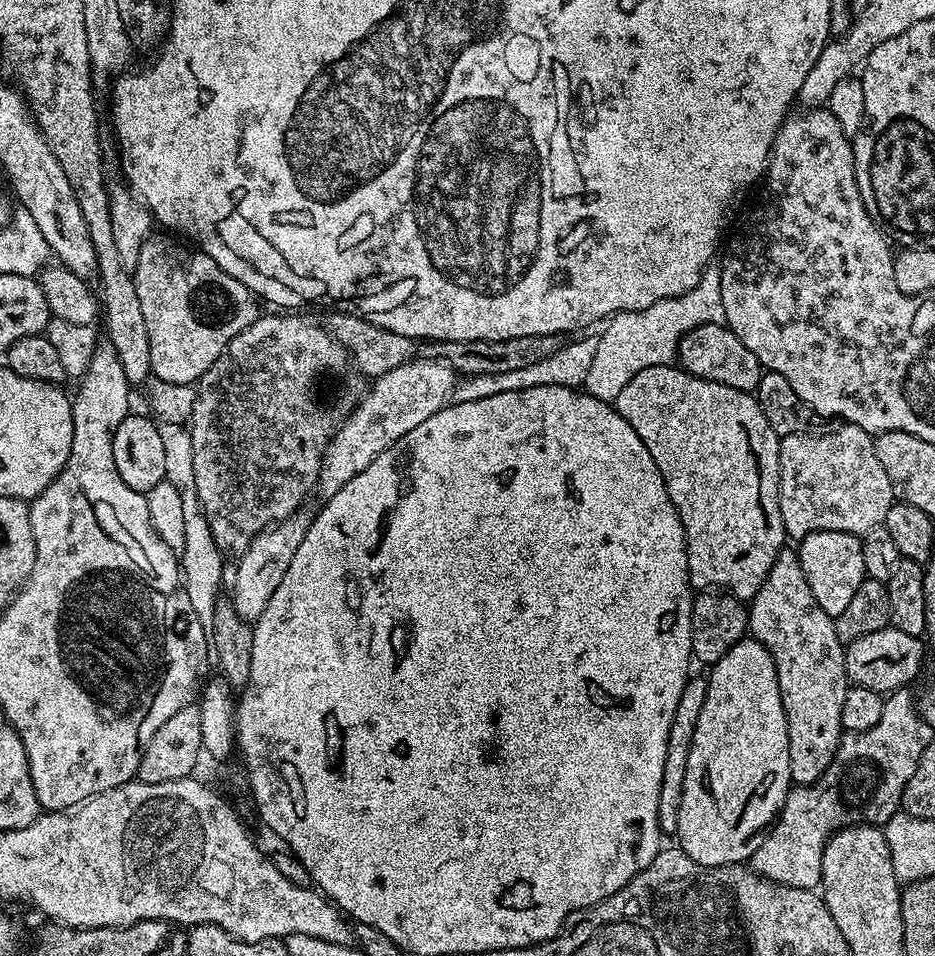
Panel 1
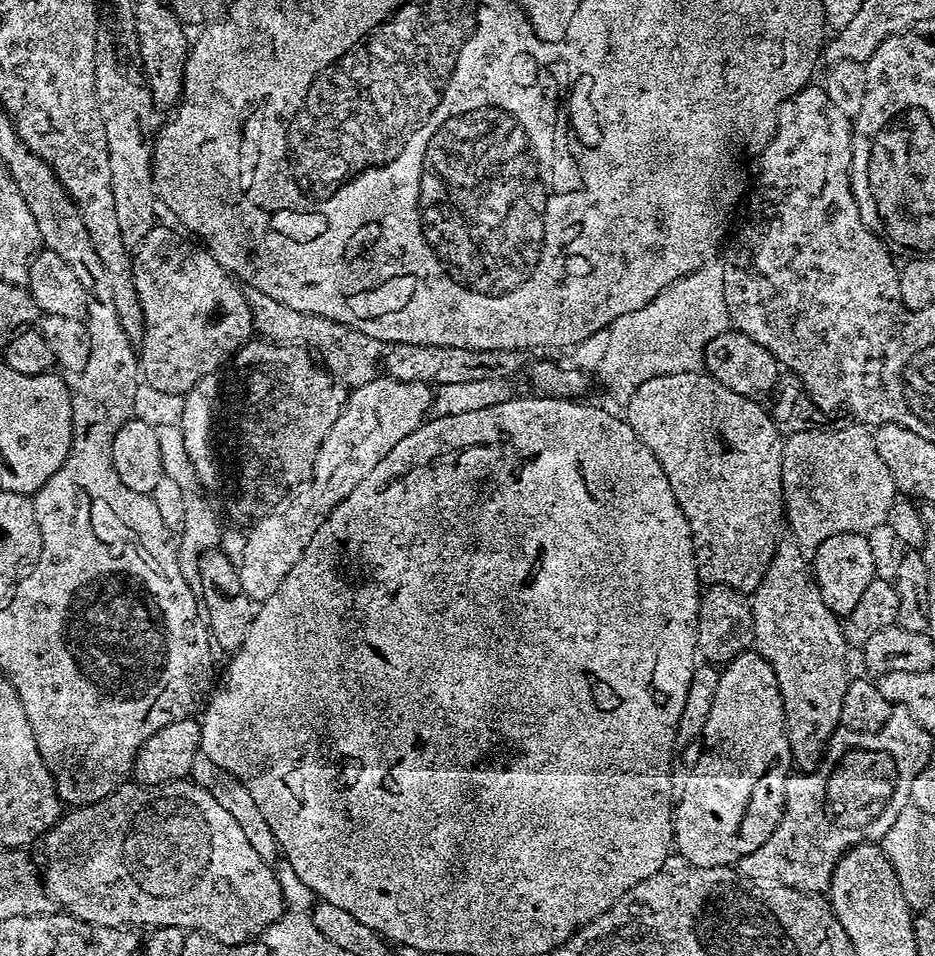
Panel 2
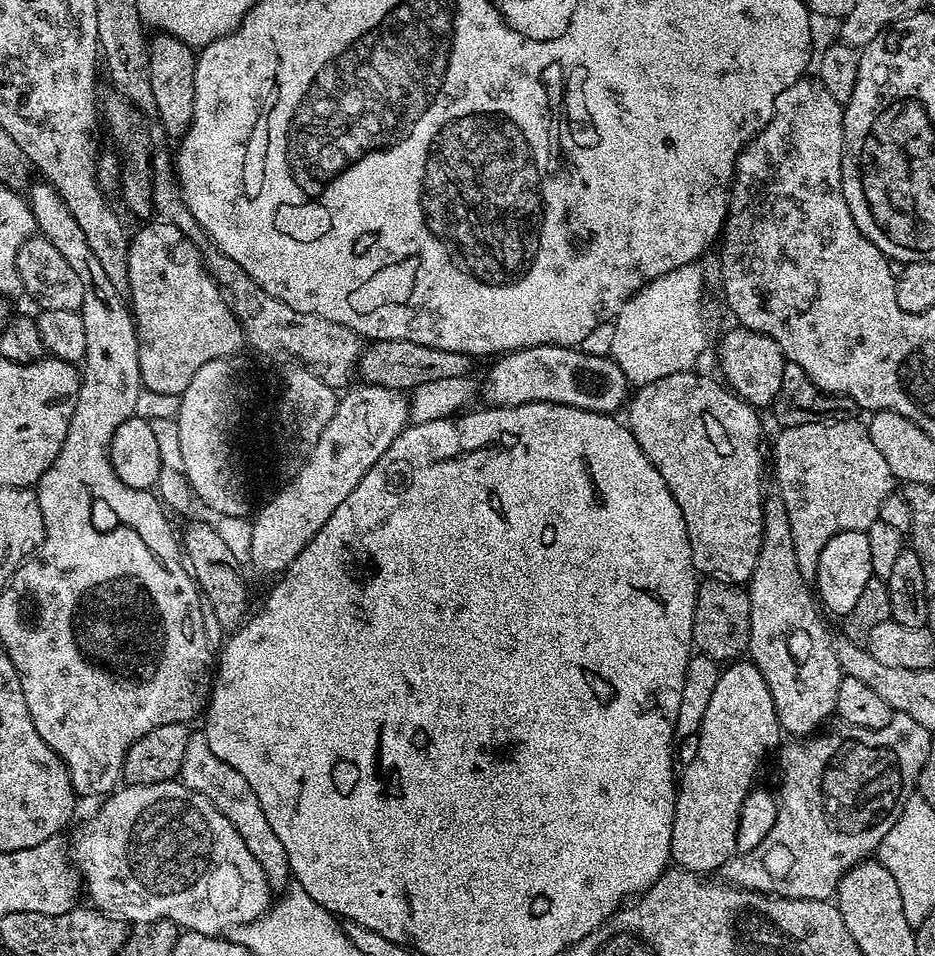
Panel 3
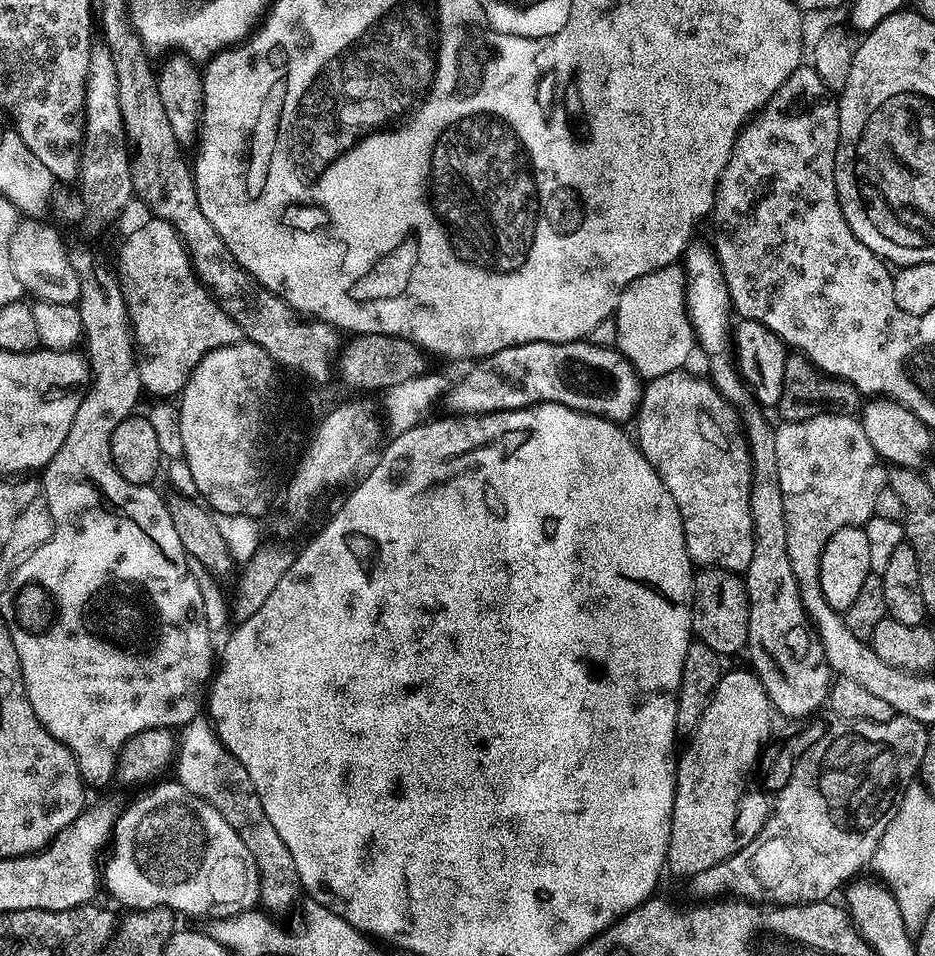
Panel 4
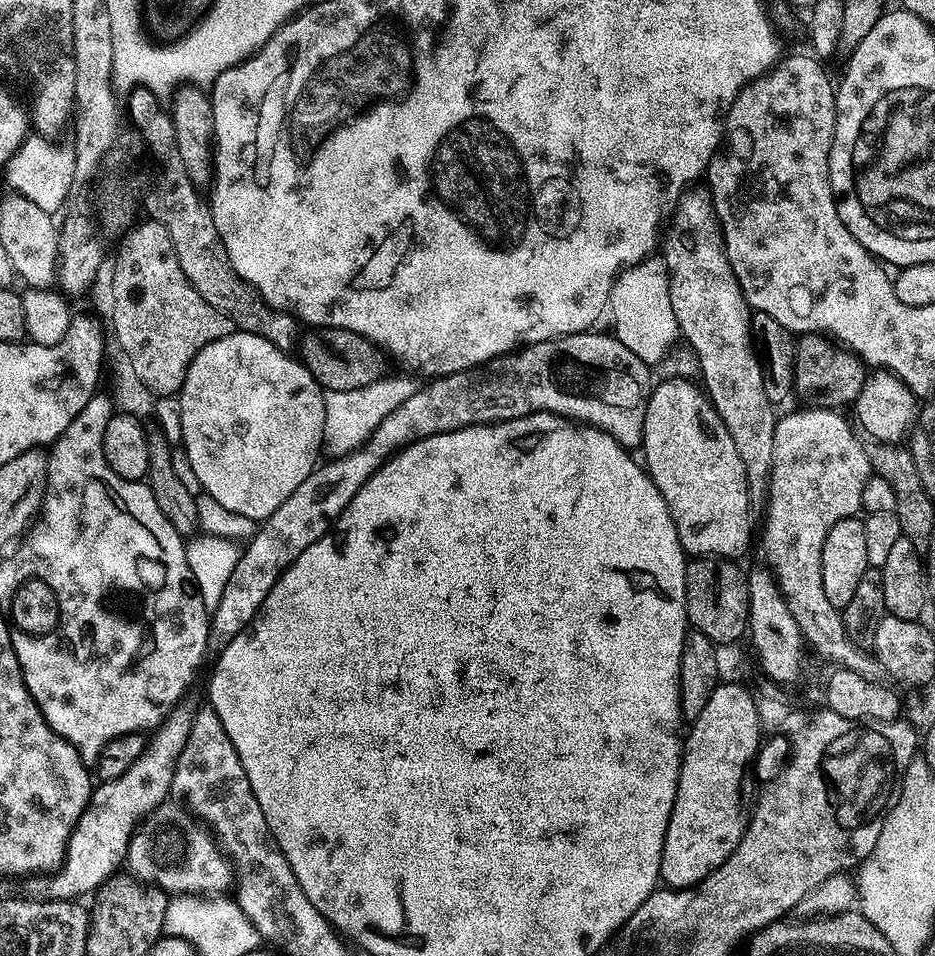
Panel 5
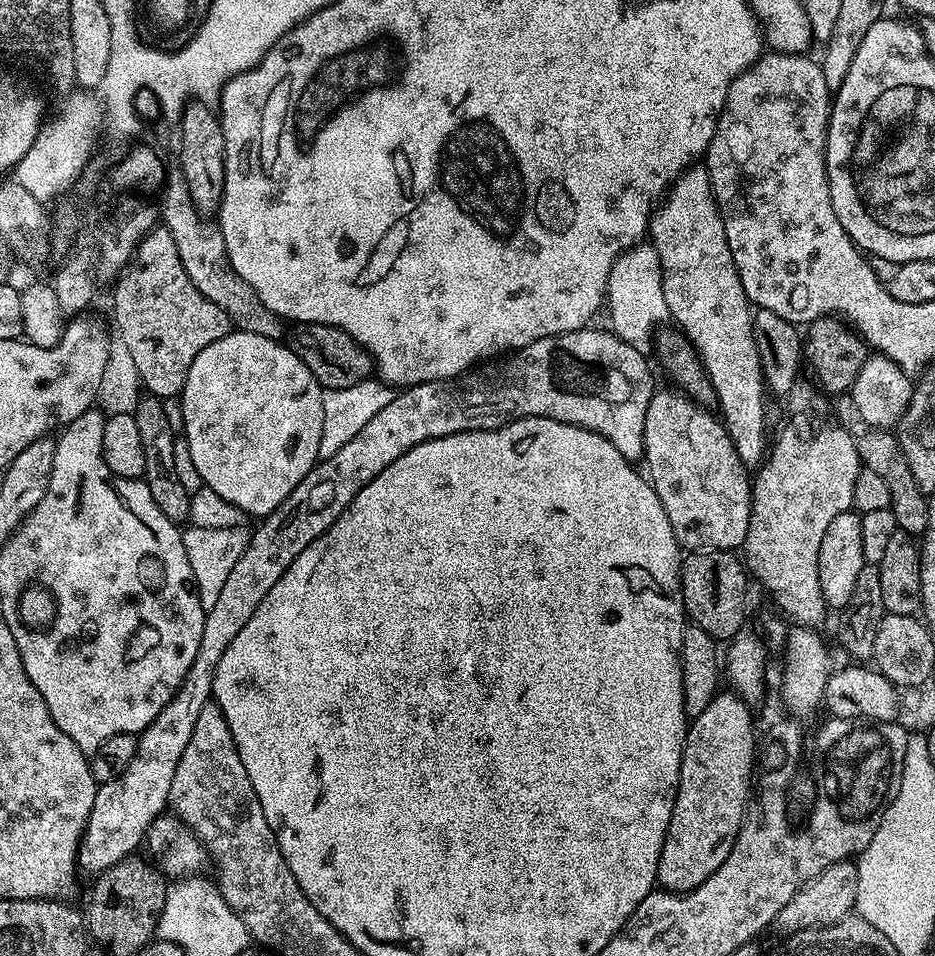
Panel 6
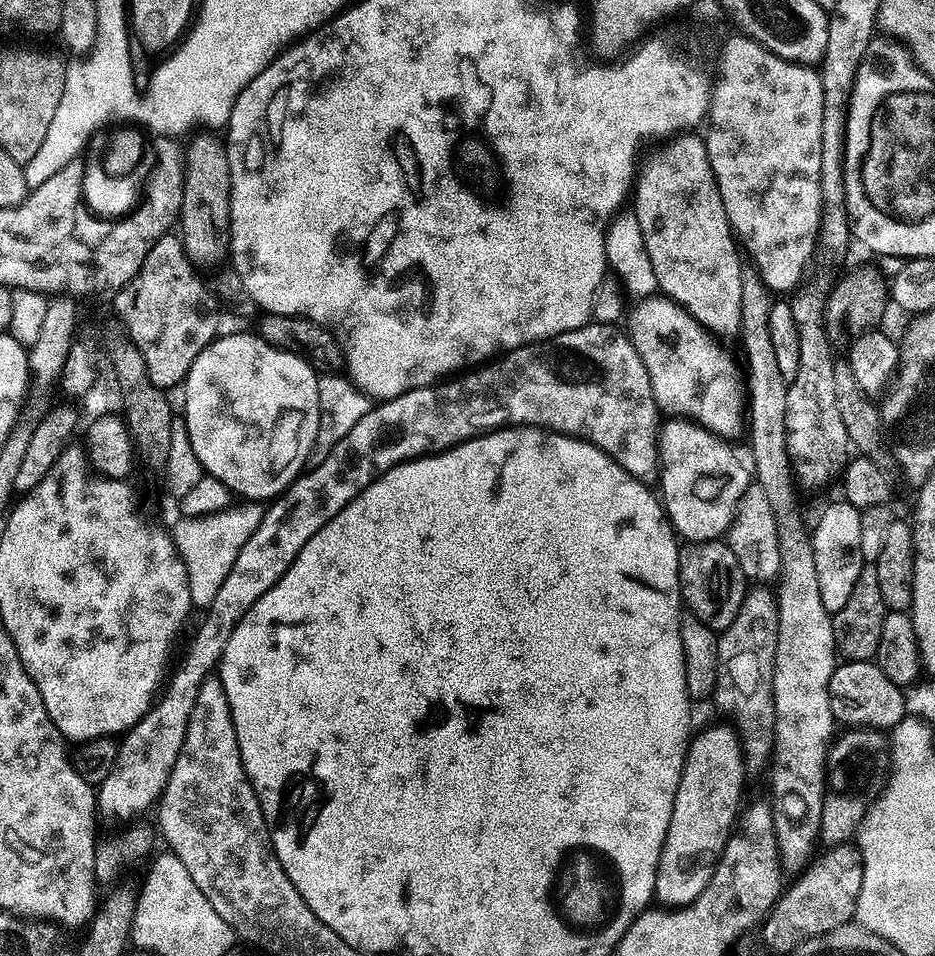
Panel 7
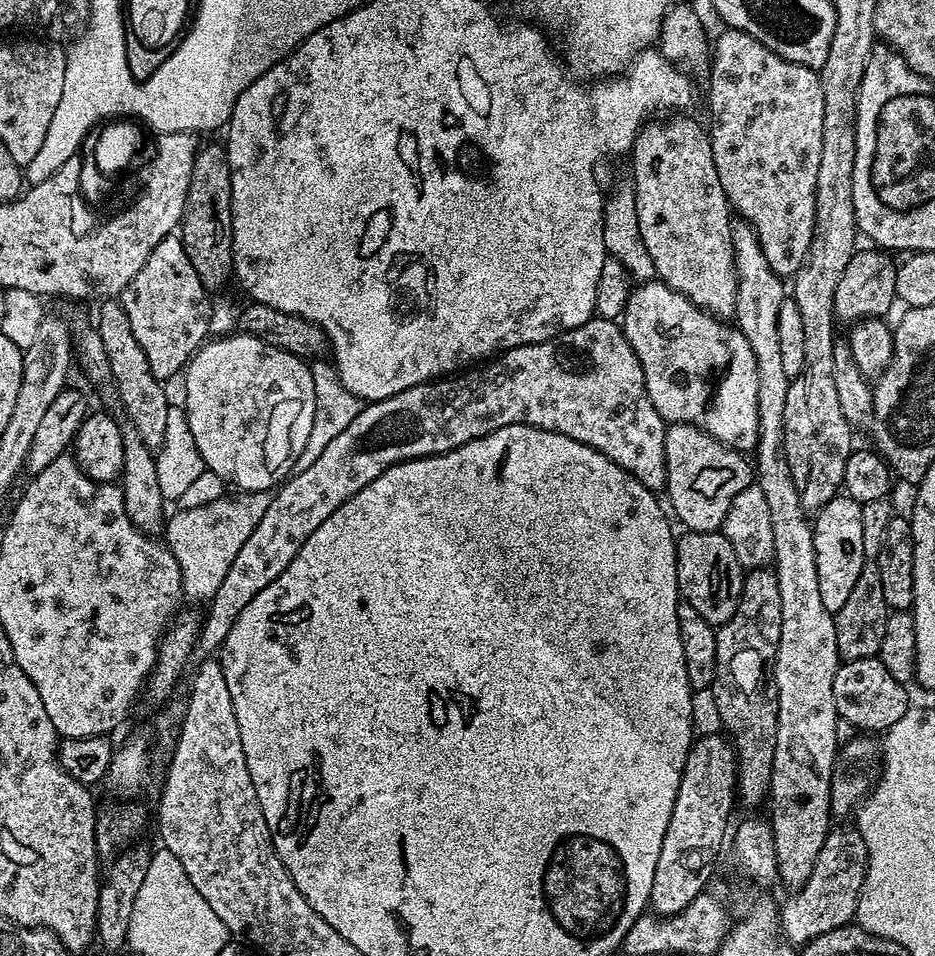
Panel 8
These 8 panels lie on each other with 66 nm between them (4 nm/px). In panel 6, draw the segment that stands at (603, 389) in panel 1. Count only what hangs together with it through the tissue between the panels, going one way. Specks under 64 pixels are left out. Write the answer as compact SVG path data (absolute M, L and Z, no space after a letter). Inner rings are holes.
M642 242L616 257L608 279L606 308L610 310L611 329L620 340L643 352L651 349L656 334L654 328L669 317L661 260L651 243Z

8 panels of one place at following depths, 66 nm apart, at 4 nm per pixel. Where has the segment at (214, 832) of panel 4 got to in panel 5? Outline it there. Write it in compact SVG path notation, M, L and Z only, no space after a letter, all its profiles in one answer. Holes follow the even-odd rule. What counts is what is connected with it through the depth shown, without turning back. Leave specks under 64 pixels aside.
M165 802L163 804L157 805L152 812L148 813L147 816L143 817L142 822L138 823L135 831L128 839L128 852L126 855L126 868L128 866L129 870L127 871L131 873L133 877L140 884L144 886L155 886L162 892L167 892L169 894L187 894L189 896L210 896L213 894L224 894L227 893L227 888L234 884L234 868L230 863L229 857L225 855L222 851L221 845L218 843L218 840L215 835L193 813L189 812L187 807L183 803L175 802L176 804L172 804L173 802Z

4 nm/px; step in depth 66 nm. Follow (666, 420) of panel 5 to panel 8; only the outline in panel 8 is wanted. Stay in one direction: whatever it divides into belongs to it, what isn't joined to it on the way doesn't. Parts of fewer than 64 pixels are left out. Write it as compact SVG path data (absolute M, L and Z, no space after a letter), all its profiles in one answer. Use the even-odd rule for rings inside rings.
M673 423L666 434L668 483L666 497L689 532L715 532L728 513L730 502L753 479L754 472L737 449L715 440L694 424Z

